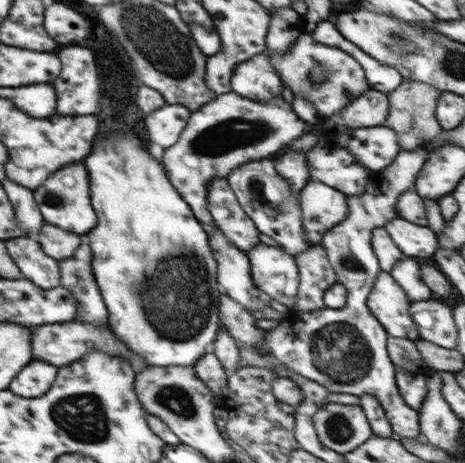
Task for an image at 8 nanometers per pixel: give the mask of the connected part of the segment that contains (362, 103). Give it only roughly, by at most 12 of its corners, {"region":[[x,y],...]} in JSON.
{"region":[[370,88],[325,119],[338,131],[384,126],[387,94]]}

